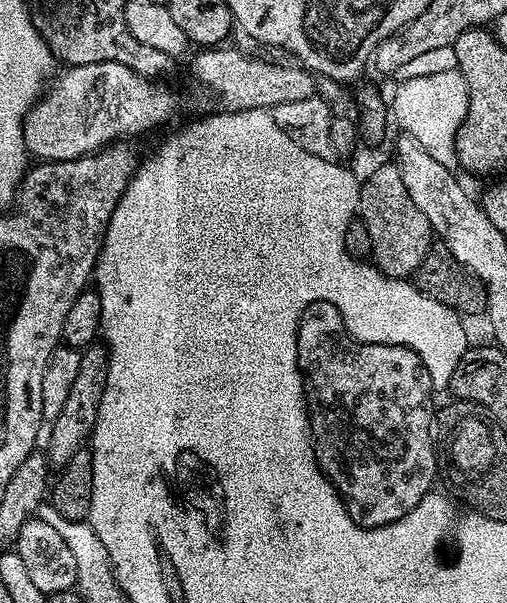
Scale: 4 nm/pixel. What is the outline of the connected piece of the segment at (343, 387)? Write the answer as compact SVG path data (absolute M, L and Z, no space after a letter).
M324 300L310 304L301 314L297 330L299 372L303 376L303 392L307 395L307 415L311 418L311 439L315 445L315 457L319 468L331 479L332 486L339 491L339 496L353 518L353 522L357 522L363 528L380 528L397 522L402 516L409 514L409 510L413 510L413 506L417 506L417 502L421 502L421 498L425 498L425 494L432 491L434 484L431 483L435 480L435 452L437 456L437 440L433 435L433 408L431 412L433 389L429 370L425 370L421 358L414 350L378 342L360 344L347 332L347 325L347 321L337 310L337 306Z

